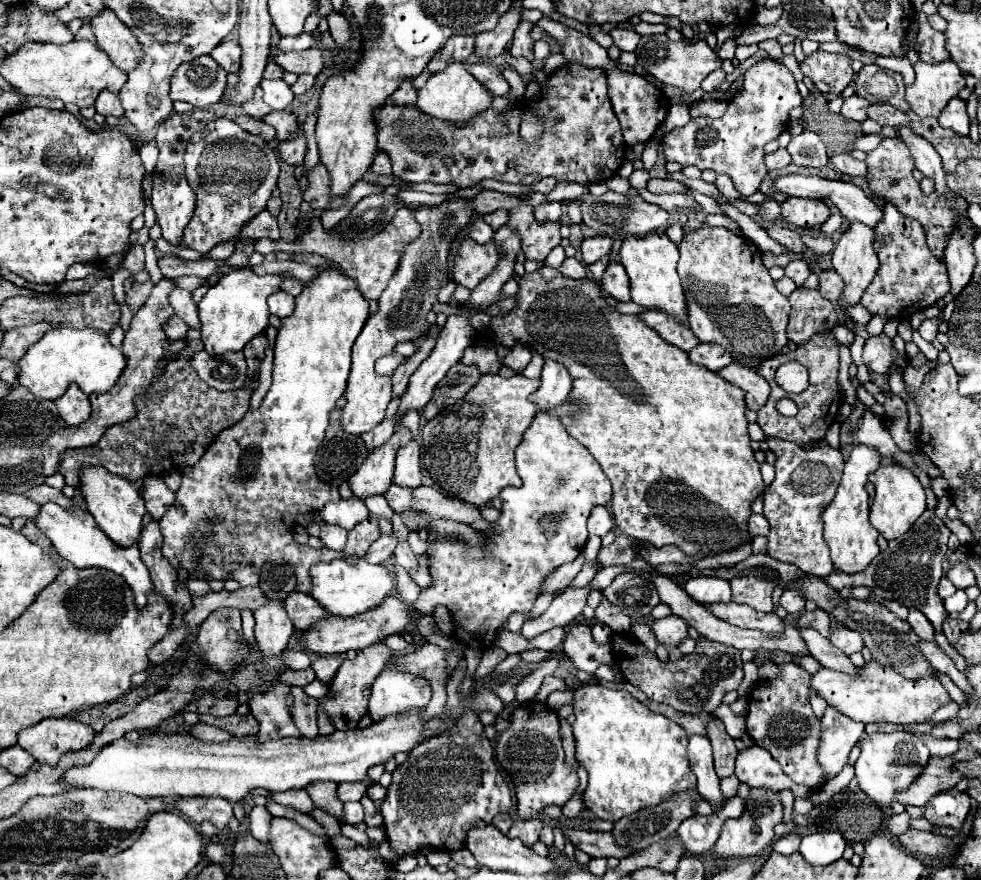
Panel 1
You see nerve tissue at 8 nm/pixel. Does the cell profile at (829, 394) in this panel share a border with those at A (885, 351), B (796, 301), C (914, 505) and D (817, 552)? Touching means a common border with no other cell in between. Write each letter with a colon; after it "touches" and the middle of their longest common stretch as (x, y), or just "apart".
A: apart
B: touches (813, 335)
C: apart
D: touches (792, 441)

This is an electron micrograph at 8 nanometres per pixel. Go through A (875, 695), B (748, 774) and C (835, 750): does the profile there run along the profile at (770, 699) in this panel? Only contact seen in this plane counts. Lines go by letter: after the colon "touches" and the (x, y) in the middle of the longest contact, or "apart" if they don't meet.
A: touches (809, 684)
B: touches (781, 769)
C: touches (816, 751)

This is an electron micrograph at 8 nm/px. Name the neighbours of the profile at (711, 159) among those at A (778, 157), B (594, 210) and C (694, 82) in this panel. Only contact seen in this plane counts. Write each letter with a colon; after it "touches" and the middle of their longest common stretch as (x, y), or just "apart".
A: touches (764, 163)
B: apart
C: apart

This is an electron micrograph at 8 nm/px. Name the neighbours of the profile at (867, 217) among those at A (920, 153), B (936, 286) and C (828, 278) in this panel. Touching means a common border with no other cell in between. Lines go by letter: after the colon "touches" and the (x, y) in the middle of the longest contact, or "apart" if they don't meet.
A: apart
B: touches (881, 217)
C: apart

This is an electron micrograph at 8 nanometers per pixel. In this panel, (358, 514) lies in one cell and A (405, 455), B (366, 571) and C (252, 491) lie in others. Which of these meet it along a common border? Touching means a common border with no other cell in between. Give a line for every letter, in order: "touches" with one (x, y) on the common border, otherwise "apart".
A: apart
B: apart
C: touches (327, 502)

